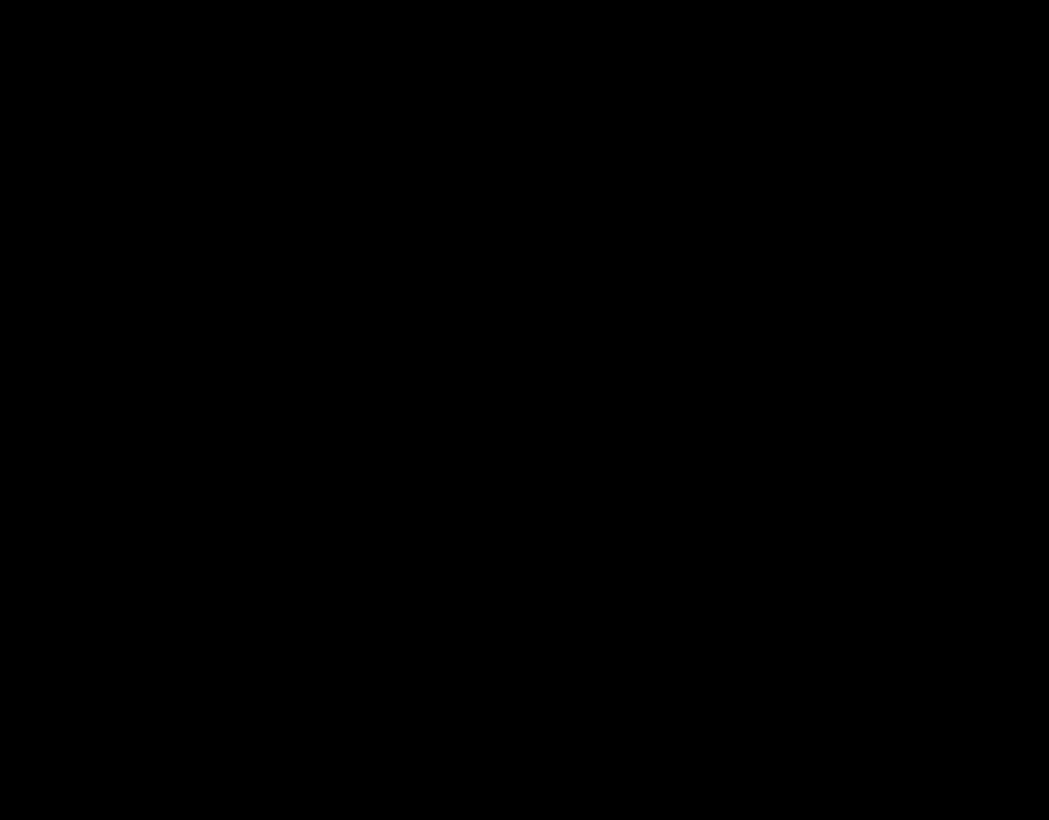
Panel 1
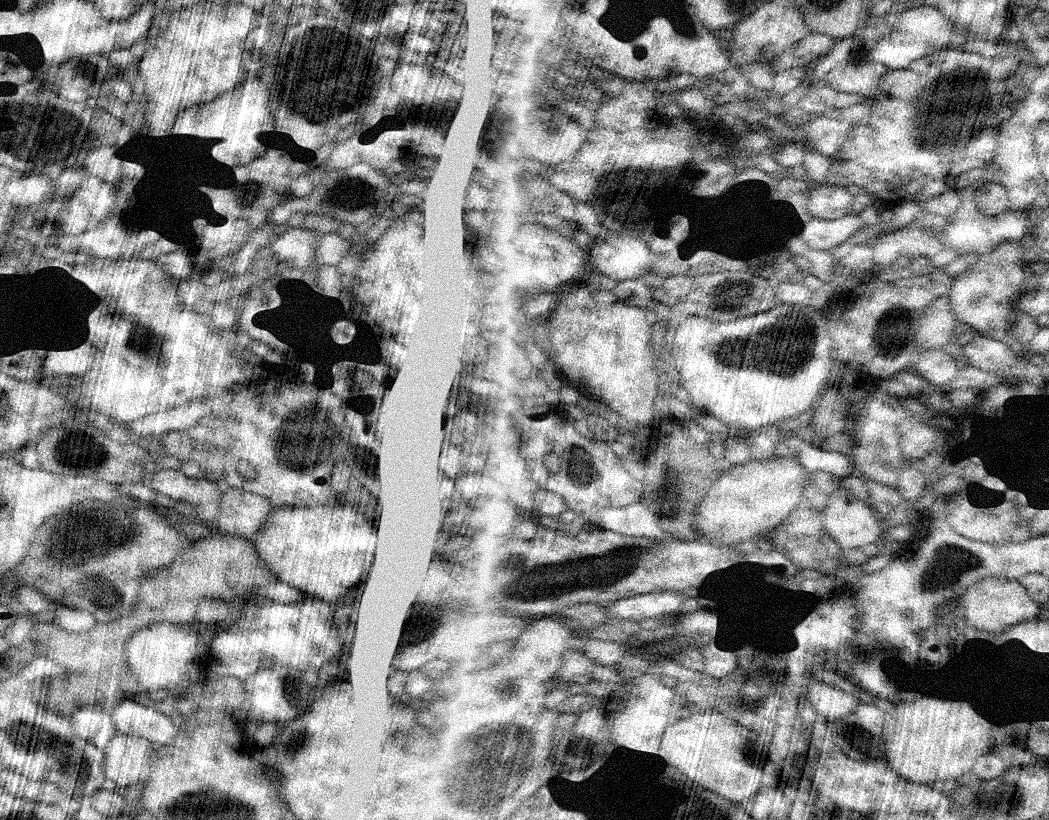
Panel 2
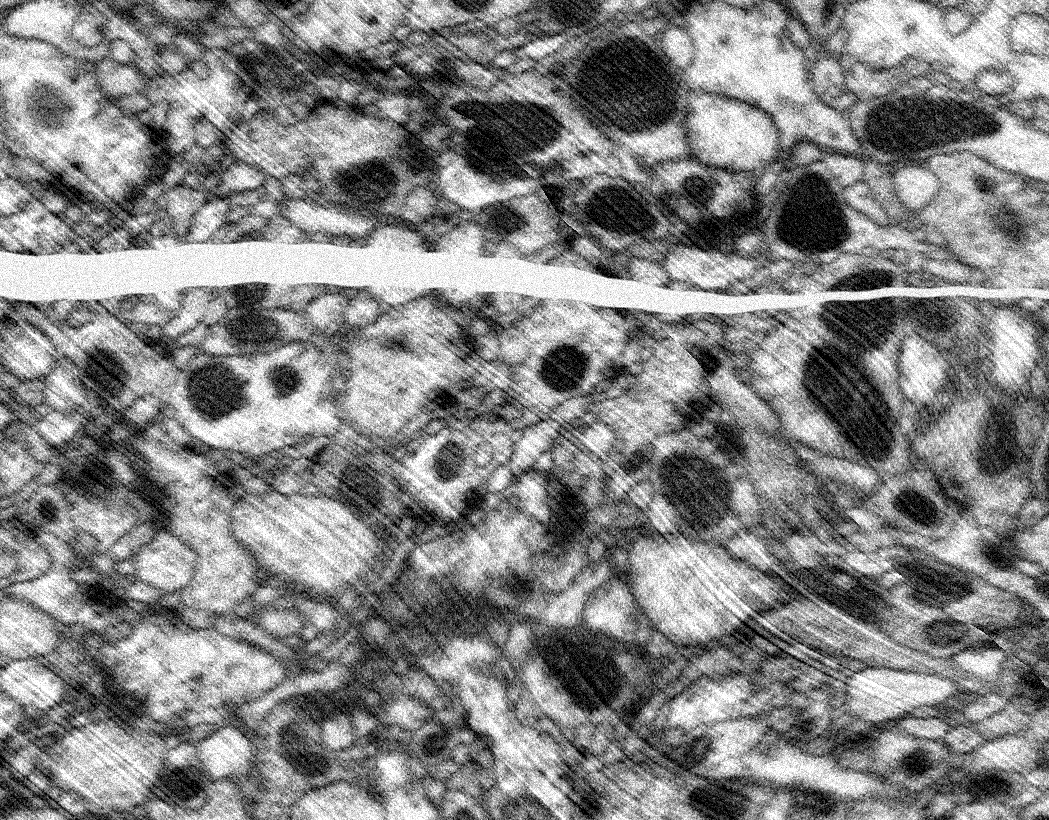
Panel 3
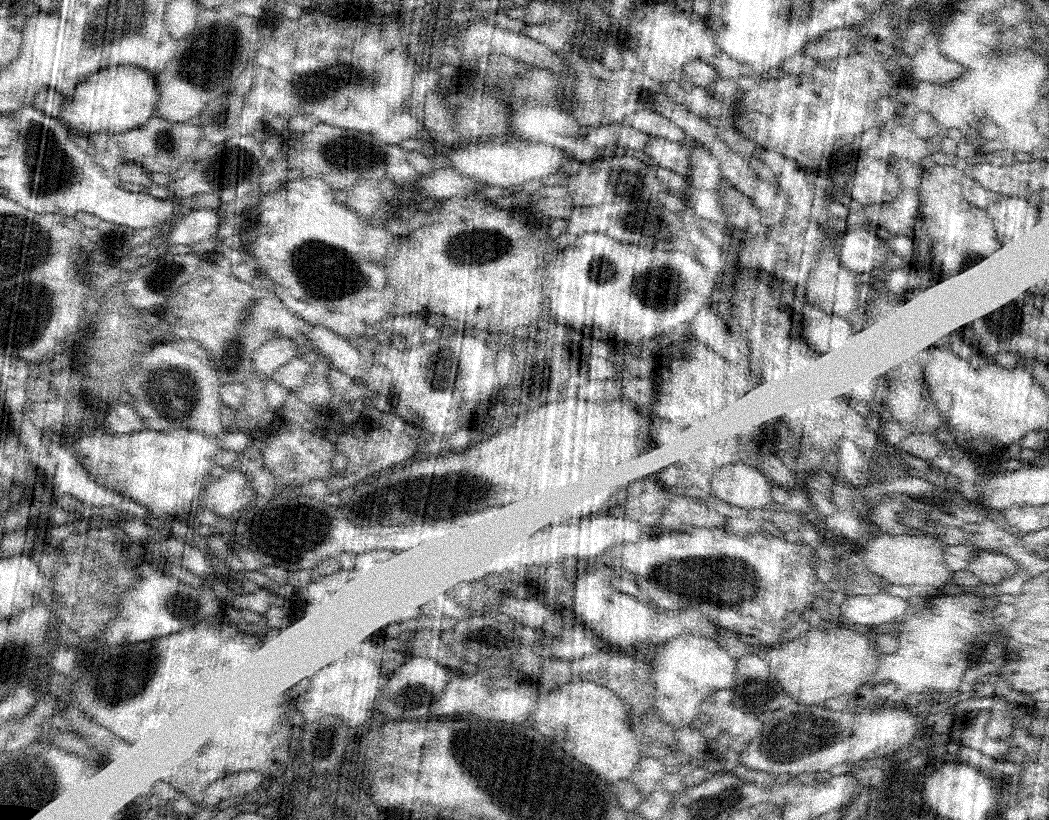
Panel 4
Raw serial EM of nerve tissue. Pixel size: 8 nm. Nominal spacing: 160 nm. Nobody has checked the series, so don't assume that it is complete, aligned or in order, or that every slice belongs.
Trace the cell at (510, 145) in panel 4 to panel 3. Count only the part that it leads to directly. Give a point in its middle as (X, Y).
(312, 218)

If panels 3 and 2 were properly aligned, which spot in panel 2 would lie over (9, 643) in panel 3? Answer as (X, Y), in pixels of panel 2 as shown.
(1014, 604)

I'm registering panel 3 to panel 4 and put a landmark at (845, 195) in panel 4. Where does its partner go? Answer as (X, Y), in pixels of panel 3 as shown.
(48, 238)

